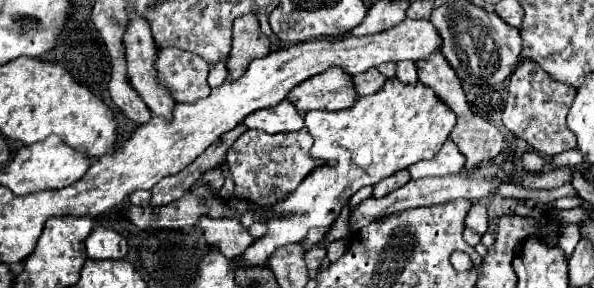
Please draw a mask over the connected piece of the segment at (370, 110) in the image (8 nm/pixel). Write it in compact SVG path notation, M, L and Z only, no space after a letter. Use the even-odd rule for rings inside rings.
M387 78L383 88L371 96L361 96L347 110L325 112L311 110L305 116L315 144L311 156L333 160L335 166L315 168L295 192L285 200L269 206L277 216L269 220L267 236L255 240L251 248L237 260L243 266L267 264L267 258L275 248L283 244L301 242L311 226L329 226L339 216L343 204L363 186L377 184L379 180L409 168L419 160L433 158L441 144L449 138L457 116L453 110L437 98L437 94L425 84L403 84L397 78Z

